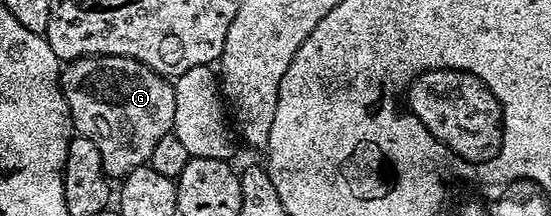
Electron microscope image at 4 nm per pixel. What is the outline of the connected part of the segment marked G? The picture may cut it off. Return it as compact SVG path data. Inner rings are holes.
M90 54L87 58L77 58L68 63L61 72L61 91L67 100L73 129L80 137L92 140L103 156L103 168L110 179L121 180L135 168L146 165L155 149L155 144L174 129L175 92L174 83L159 72L147 68L134 58L111 56L110 54Z

